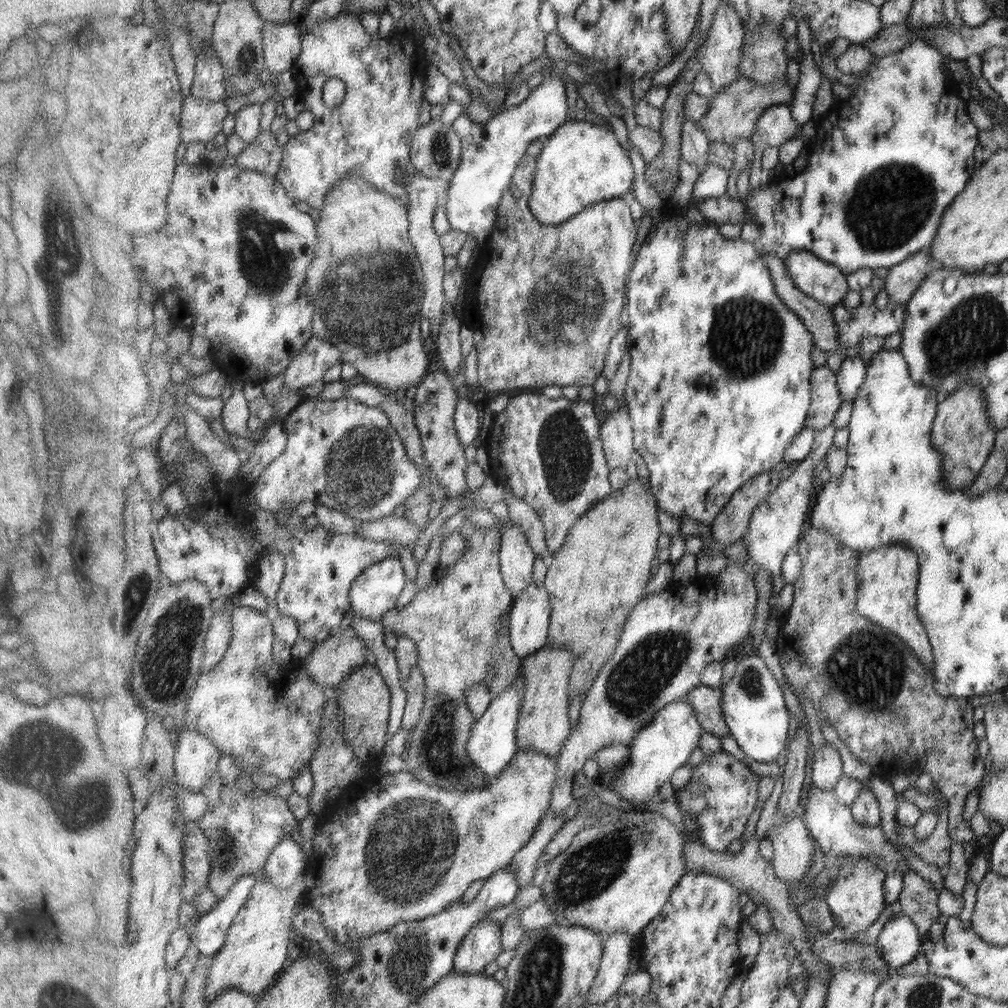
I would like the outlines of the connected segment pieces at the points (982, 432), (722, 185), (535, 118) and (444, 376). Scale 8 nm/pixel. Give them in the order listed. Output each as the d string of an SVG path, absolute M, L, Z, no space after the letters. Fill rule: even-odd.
M963 384L957 391L941 399L931 437L933 445L944 457L943 477L947 487L969 487L975 482L994 452L997 432L988 416L988 403L980 386Z
M709 162L709 165L700 172L692 192L692 203L705 198L716 200L726 196L729 184L729 171L723 166Z
M546 71L545 75L545 81L531 89L523 102L501 110L491 120L478 123L465 112L455 120L455 130L463 136L463 164L453 175L443 200L451 228L480 239L493 233L503 195L512 186L515 171L529 144L537 138L550 137L570 120L565 82L554 72Z
M431 372L424 377L415 391L413 398L416 401L416 407L413 412L416 415L416 422L424 445L424 458L433 472L433 478L437 483L445 486L450 498L467 496L469 485L467 485L466 471L469 460L465 456L465 446L457 436L455 423L458 408L457 382L446 372ZM425 424L429 424L429 426L425 426Z

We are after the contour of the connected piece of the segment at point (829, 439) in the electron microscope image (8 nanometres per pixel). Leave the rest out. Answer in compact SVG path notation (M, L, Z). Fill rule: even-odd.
M827 426L823 431L819 431L815 436L815 445L812 454L805 460L799 462L798 467L754 510L751 518L749 533L743 538L746 544L747 554L761 567L773 574L782 574L782 566L787 553L798 545L806 528L808 527L809 514L811 512L811 502L815 494L815 466L819 466L821 460L826 459L830 446L834 443L835 426Z

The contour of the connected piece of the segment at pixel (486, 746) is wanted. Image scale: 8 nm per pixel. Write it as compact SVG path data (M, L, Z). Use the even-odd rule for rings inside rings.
M520 673L515 679L515 683L511 683L511 687L507 687L507 691L503 691L501 695L495 697L495 701L489 705L483 718L476 720L471 730L471 738L467 742L467 751L469 751L467 757L471 757L473 763L491 778L503 774L520 751L517 731L521 704L523 704L523 675Z

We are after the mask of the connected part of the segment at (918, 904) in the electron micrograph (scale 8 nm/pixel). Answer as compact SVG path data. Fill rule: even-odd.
M910 870L904 874L904 888L898 903L902 915L914 920L920 931L921 939L926 942L928 932L942 915L939 903L940 893L933 884L921 874Z

